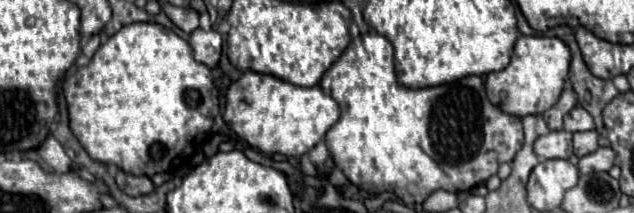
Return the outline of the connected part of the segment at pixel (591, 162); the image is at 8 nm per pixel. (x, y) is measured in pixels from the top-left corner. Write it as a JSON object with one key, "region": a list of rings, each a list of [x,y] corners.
{"region":[[[597,148],[595,152],[583,156],[579,160],[579,172],[589,174],[589,172],[607,172],[615,162],[615,152],[611,148]]]}

